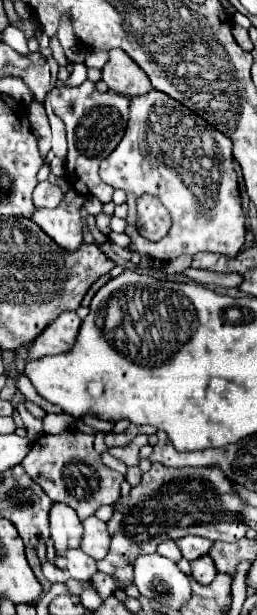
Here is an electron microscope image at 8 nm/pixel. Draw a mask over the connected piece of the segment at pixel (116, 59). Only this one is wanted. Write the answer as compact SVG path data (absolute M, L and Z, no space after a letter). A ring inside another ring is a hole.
M113 48L109 52L109 62L103 68L103 82L111 92L123 94L127 98L141 96L153 90L147 74L139 72L139 66L121 48Z

